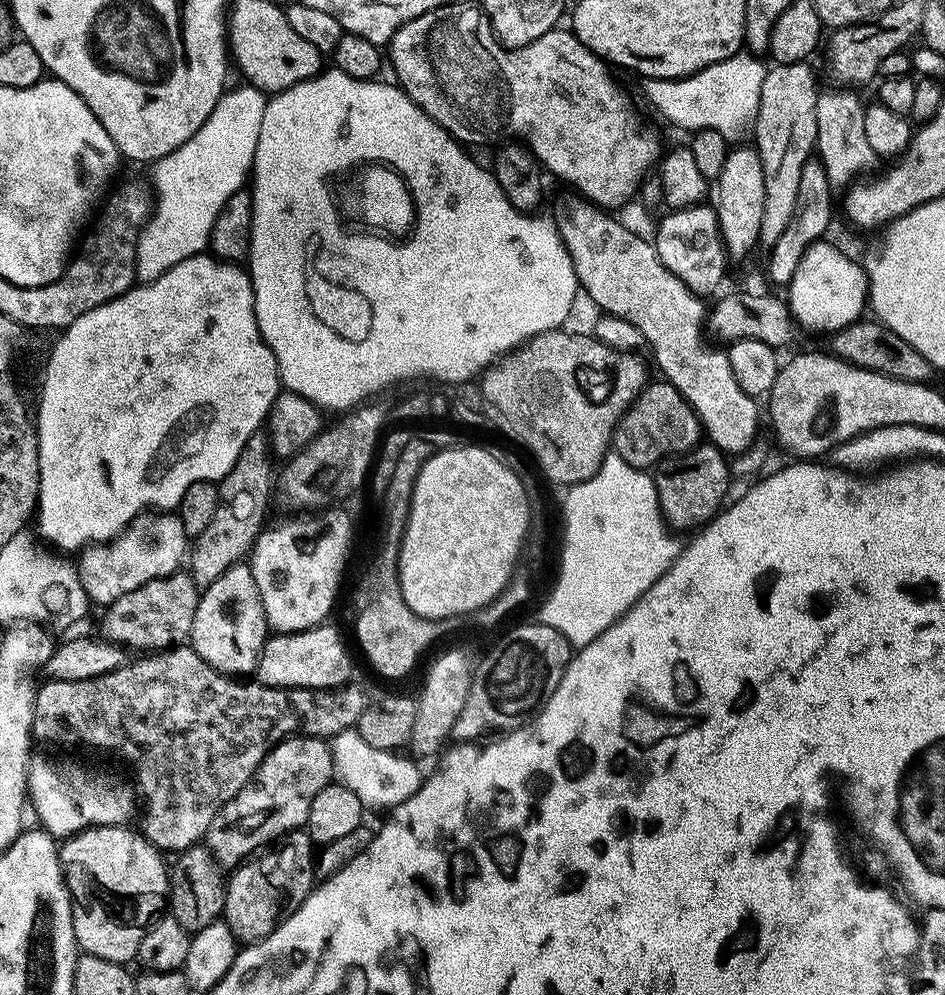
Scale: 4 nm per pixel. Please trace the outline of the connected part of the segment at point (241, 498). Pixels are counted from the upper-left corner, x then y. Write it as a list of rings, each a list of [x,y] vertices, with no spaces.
[[[263,431],[256,432],[234,470],[219,483],[220,505],[210,526],[194,540],[188,558],[189,567],[192,566],[190,574],[202,590],[207,590],[231,567],[239,565],[251,553],[260,533],[265,529],[264,518],[274,490],[271,454],[269,435]]]

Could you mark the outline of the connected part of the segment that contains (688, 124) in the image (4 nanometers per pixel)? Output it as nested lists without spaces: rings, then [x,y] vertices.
[[[741,54],[730,58],[726,62],[712,64],[692,76],[685,76],[683,80],[648,80],[648,100],[669,120],[680,128],[685,128],[688,134],[702,131],[717,131],[728,140],[729,145],[740,146],[749,139],[758,122],[759,106],[762,101],[762,86],[767,78],[769,69],[756,54]]]

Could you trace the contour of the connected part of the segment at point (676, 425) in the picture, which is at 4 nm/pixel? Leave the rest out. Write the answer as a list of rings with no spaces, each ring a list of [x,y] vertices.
[[[653,383],[628,409],[613,436],[613,451],[635,469],[649,471],[665,460],[692,452],[700,446],[704,431],[697,414],[674,386]]]

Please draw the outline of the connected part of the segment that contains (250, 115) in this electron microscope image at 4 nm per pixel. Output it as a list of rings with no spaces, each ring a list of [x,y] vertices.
[[[243,86],[234,92],[225,93],[211,118],[202,126],[199,133],[186,144],[170,154],[166,159],[157,161],[153,167],[152,186],[156,195],[156,211],[140,233],[141,253],[147,254],[155,248],[168,248],[168,254],[161,256],[164,266],[172,267],[189,258],[203,255],[209,244],[214,226],[222,210],[234,194],[243,191],[256,163],[259,139],[262,136],[263,119],[266,118],[267,93],[251,86]]]

